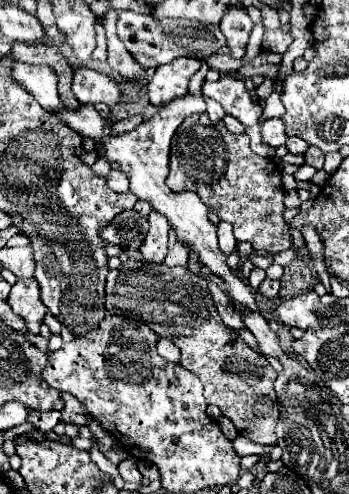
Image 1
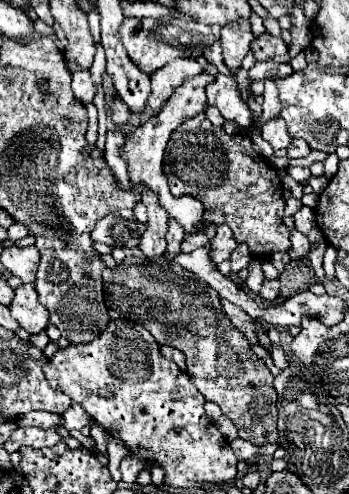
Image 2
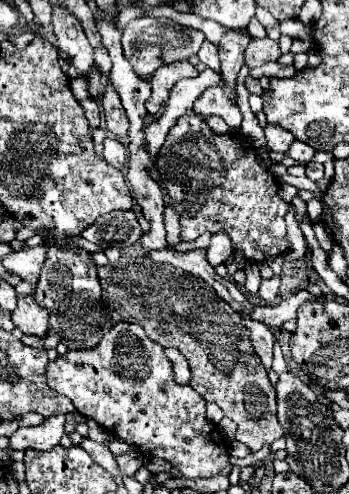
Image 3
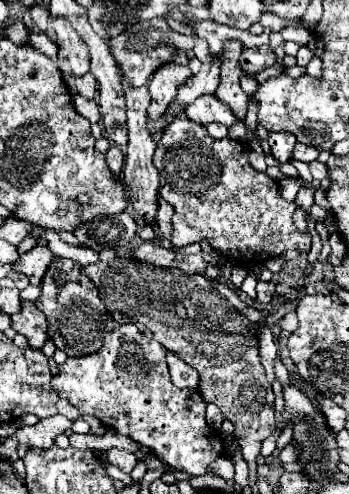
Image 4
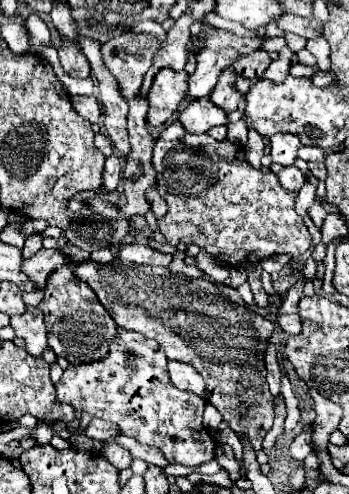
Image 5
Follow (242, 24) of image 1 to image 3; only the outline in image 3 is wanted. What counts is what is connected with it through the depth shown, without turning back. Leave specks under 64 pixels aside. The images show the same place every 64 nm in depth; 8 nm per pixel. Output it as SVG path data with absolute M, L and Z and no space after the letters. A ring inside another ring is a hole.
M246 28L242 30L230 30L220 40L220 62L222 62L222 78L228 80L228 84L236 84L236 76L244 64L244 50L252 36Z

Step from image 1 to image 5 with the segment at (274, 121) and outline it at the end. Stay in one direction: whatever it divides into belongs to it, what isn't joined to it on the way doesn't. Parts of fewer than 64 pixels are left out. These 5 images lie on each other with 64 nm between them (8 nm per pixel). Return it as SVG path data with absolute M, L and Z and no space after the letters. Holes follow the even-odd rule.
M274 134L270 138L270 156L272 156L272 162L276 164L282 164L282 166L292 166L294 160L296 160L296 152L300 148L300 140L298 136L292 136L292 134Z

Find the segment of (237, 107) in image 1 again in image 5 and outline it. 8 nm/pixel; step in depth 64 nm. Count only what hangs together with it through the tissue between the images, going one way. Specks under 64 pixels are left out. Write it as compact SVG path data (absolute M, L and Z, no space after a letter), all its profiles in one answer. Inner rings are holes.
M208 96L192 100L186 106L186 110L180 112L178 120L184 124L188 132L208 132L212 126L230 122L226 112L220 106L216 106Z

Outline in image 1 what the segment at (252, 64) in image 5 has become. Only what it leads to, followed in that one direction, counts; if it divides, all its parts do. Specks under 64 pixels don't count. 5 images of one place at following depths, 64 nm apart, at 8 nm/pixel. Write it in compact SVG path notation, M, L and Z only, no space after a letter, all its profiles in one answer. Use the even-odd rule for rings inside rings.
M266 30L264 32L264 42L262 42L262 46L264 46L264 50L272 50L272 52L276 52L276 54L284 54L286 52L286 48L292 44L292 34L290 32L286 32L286 30Z

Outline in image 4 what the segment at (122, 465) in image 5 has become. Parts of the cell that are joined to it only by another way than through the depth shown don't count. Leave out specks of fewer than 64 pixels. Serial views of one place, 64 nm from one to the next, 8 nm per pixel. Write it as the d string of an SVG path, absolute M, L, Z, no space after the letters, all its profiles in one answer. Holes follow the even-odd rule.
M112 448L108 450L108 460L118 466L120 470L124 472L132 472L134 466L138 464L138 456L132 454L132 452L126 452L126 450L118 450L118 448Z

